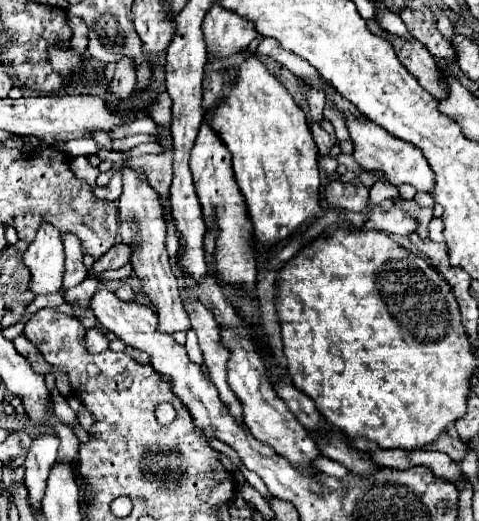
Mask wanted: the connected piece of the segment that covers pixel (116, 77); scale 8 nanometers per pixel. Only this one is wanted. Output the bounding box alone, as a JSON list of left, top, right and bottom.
[104,57,136,99]

